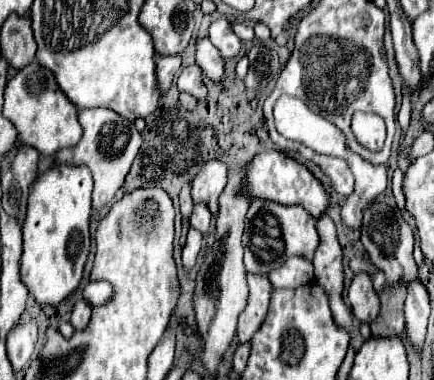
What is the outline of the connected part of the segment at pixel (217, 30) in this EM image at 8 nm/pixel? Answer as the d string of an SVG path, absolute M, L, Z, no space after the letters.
M224 16L210 24L210 40L218 48L218 52L224 60L236 58L240 52L240 46L242 46L240 38L232 32L232 26L230 26L228 18L224 18Z

